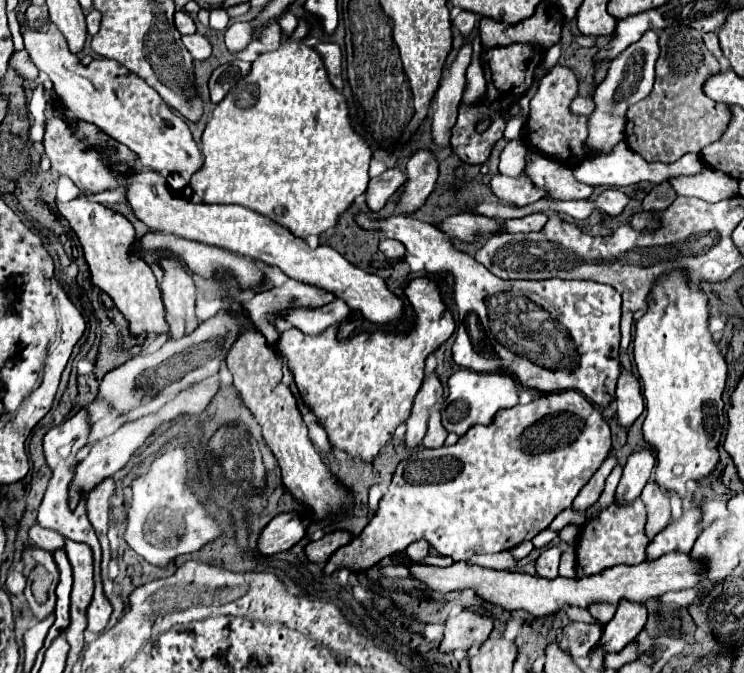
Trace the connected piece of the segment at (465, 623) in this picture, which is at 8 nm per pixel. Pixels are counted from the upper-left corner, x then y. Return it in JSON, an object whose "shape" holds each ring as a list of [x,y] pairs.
{"shape":[[[460,611],[448,617],[444,639],[438,647],[442,653],[452,653],[454,649],[472,649],[474,645],[482,645],[492,631],[492,619],[486,615],[478,615],[474,611]]]}

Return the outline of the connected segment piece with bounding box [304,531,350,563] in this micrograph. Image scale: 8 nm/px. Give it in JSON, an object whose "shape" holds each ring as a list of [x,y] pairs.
{"shape":[[[334,531],[334,533],[324,535],[324,537],[318,539],[318,541],[308,543],[308,545],[304,547],[304,553],[306,553],[308,561],[312,561],[312,563],[328,561],[330,555],[332,555],[336,549],[344,547],[348,541],[350,541],[350,535],[348,535],[346,531]]]}

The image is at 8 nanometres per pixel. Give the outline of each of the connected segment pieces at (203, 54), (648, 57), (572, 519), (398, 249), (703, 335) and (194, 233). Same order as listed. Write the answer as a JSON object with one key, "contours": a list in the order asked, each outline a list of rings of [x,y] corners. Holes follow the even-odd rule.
{"contours":[[[[198,33],[182,35],[182,43],[190,51],[190,55],[194,59],[198,59],[198,61],[202,61],[202,59],[206,59],[210,55],[210,43],[208,43],[208,39],[204,35],[198,35]]],[[[646,31],[640,41],[632,43],[632,47],[626,47],[608,69],[606,79],[596,87],[594,91],[594,111],[588,115],[588,137],[586,147],[590,155],[602,155],[610,153],[620,139],[624,139],[624,127],[626,127],[626,111],[630,105],[638,103],[640,99],[648,97],[654,85],[654,63],[658,59],[658,33]]],[[[566,509],[564,513],[556,515],[556,519],[550,523],[550,527],[548,527],[548,529],[552,529],[552,531],[560,531],[560,527],[564,527],[564,525],[568,525],[568,523],[584,525],[584,523],[586,523],[586,517],[584,517],[584,513],[576,515],[576,513],[572,513],[570,509]]],[[[386,239],[380,243],[380,251],[388,257],[388,259],[402,259],[406,255],[406,247],[400,241],[394,239]]],[[[680,271],[658,279],[650,293],[652,305],[648,305],[646,315],[638,319],[634,333],[634,361],[642,379],[642,395],[648,413],[644,421],[644,441],[656,451],[656,483],[664,487],[664,491],[676,493],[680,499],[688,497],[688,481],[710,477],[718,465],[718,443],[726,423],[722,391],[728,375],[726,361],[708,331],[708,299],[698,287],[692,287],[684,279],[686,277]],[[678,465],[684,467],[680,475],[674,473],[674,467]]],[[[136,169],[130,181],[126,183],[126,189],[128,203],[134,215],[140,221],[144,221],[150,229],[216,245],[244,257],[260,259],[266,265],[282,269],[290,279],[326,289],[328,293],[336,295],[336,299],[344,299],[344,303],[348,303],[352,311],[360,311],[362,317],[372,323],[394,325],[404,317],[404,301],[386,287],[382,277],[358,269],[328,245],[310,249],[304,239],[292,235],[286,227],[262,217],[256,211],[250,211],[240,205],[204,205],[176,197],[170,193],[164,177],[156,171]]]]}

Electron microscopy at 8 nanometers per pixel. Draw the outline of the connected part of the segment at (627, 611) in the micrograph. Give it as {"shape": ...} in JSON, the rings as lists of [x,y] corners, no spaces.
{"shape":[[[618,603],[616,615],[610,623],[604,625],[602,637],[596,643],[604,653],[606,651],[622,651],[630,641],[636,639],[636,635],[642,631],[646,623],[646,609],[640,603]]]}

